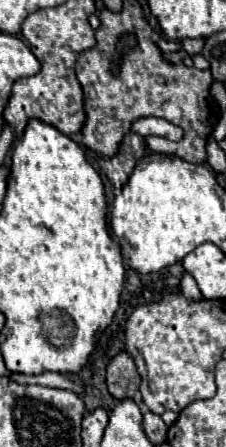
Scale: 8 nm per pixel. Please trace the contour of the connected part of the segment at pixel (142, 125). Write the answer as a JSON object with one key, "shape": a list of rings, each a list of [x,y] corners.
{"shape":[[[140,118],[132,124],[132,132],[140,134],[140,136],[162,136],[162,138],[168,138],[168,140],[182,140],[182,128],[180,126],[174,126],[170,124],[168,120],[162,120],[162,118]]]}

